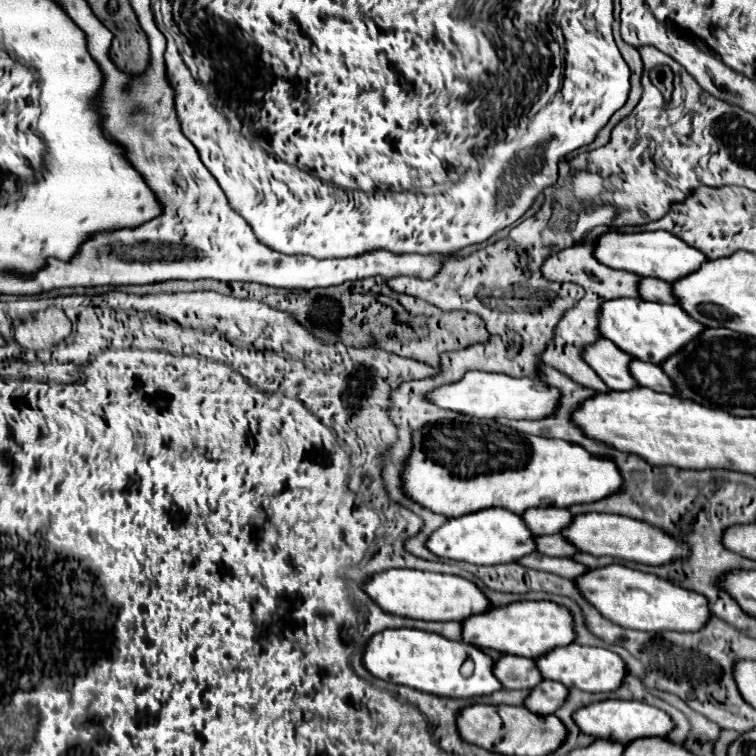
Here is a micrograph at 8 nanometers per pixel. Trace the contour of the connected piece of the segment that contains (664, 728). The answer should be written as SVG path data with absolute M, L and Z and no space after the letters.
M606 699L582 707L574 713L574 721L588 735L594 735L598 739L616 739L624 745L640 737L666 737L674 729L672 719L658 707L646 705L642 701L618 701L618 699Z

